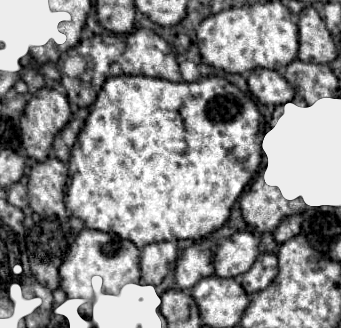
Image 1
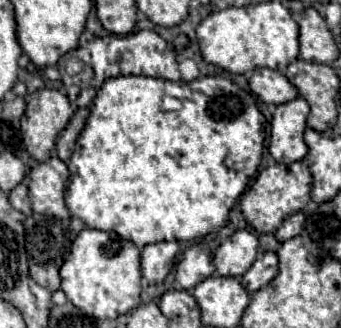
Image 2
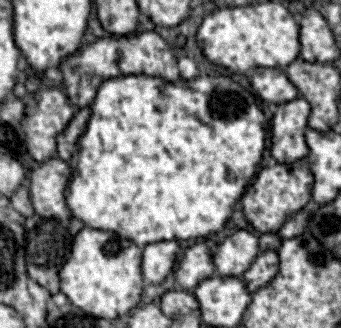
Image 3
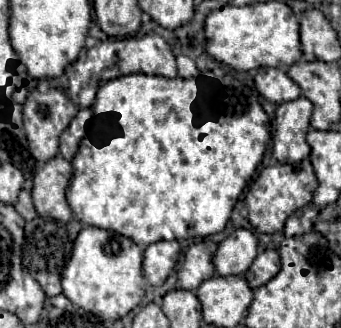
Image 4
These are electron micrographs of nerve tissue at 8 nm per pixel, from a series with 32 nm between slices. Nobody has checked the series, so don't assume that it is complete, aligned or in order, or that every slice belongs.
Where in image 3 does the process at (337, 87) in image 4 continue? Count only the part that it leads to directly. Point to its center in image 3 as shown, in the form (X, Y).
(319, 83)

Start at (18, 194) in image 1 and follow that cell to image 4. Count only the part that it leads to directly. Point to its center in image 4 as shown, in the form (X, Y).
(24, 206)

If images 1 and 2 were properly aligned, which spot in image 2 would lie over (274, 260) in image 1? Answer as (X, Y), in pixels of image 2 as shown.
(274, 260)

